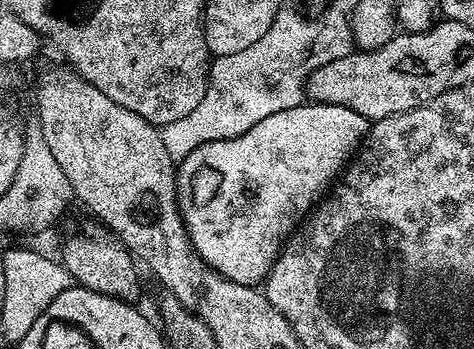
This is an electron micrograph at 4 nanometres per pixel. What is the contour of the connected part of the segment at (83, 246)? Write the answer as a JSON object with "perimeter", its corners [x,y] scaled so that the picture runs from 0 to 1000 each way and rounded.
{"perimeter":[[[190,636],[162,653],[158,673],[135,691],[129,734],[133,762],[150,779],[150,797],[165,819],[196,828],[196,840],[236,845],[264,868],[291,871],[295,768],[285,734],[236,662],[207,636]]]}

